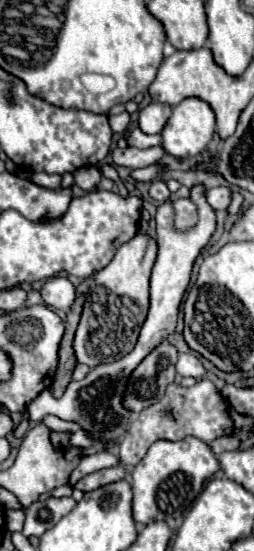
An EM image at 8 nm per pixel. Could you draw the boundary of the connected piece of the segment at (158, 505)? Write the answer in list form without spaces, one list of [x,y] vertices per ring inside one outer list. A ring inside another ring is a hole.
[[[186,436],[178,442],[158,440],[154,442],[146,456],[136,464],[132,472],[132,512],[138,524],[150,524],[154,520],[166,520],[170,526],[180,526],[184,514],[190,510],[204,484],[220,470],[220,462],[208,444],[194,436]]]

